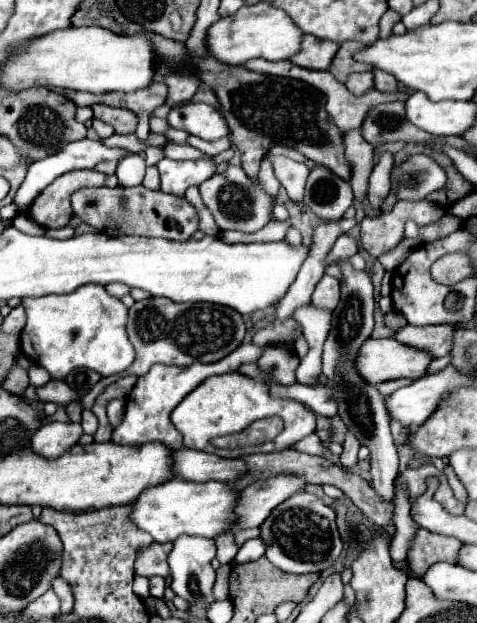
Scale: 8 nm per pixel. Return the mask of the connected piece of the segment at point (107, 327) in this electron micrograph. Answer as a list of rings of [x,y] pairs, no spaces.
[[[86,284],[70,294],[26,298],[22,304],[28,322],[20,334],[20,350],[26,358],[44,366],[52,378],[66,378],[76,368],[112,376],[134,362],[134,348],[126,336],[128,308],[118,298],[112,298],[104,286]]]

